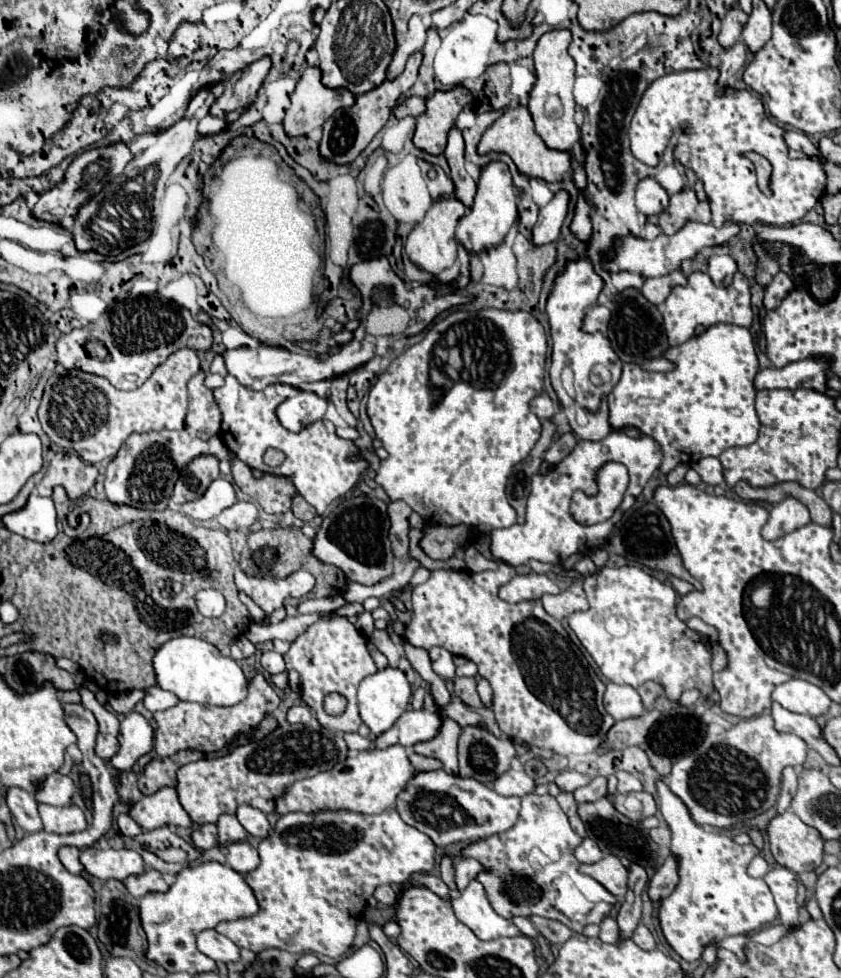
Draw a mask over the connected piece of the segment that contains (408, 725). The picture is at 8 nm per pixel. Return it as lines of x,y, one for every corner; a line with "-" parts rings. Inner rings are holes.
410,709
384,735
376,737
374,743
376,747
390,747
396,743
404,747
412,747
420,741
434,739
442,727
442,721
444,721
444,715
438,711

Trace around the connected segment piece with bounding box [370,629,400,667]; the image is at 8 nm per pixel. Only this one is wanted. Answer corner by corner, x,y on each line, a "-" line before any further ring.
376,629
376,631
370,635
370,643
374,643
374,645
376,645
376,647
378,647
386,657
388,657
388,661
390,661
392,667
398,667
400,653
398,653
396,645
392,643
388,631
380,631
380,629

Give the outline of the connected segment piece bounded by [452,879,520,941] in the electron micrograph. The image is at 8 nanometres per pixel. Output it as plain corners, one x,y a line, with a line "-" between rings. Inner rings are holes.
472,879
458,899
452,899
452,907
456,917
464,925
468,925
482,941
520,935
518,927
510,919
500,917
492,909
486,891
478,879

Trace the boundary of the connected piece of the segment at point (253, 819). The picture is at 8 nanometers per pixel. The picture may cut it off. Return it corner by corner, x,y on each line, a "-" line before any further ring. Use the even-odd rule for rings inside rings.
240,805
238,811
236,811
236,817
238,817
238,821
242,823
242,827
244,827
250,835
260,837
260,839
268,837
270,821
268,821
268,817
266,817
262,811
258,811
258,809
254,809
254,807
248,807
248,805

